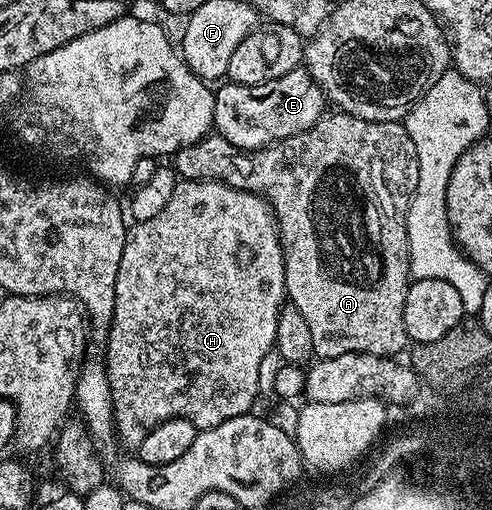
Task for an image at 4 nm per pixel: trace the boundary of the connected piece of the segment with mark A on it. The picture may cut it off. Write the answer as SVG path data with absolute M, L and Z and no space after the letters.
M343 113L325 114L314 126L305 131L294 133L285 139L278 139L269 147L258 147L255 151L243 151L241 147L230 145L226 137L209 133L194 145L181 146L175 152L174 171L181 180L211 179L225 183L228 187L252 191L260 195L276 216L276 228L280 230L280 244L284 246L284 290L287 298L306 317L306 326L310 329L310 341L314 341L313 356L316 359L342 357L342 353L370 353L385 357L399 356L399 351L409 346L410 340L406 333L406 321L402 321L402 309L406 305L406 293L410 282L410 245L406 233L406 217L412 194L416 187L421 186L418 177L418 153L414 153L414 141L410 141L410 133L404 128L403 122L387 123L386 121L362 121L362 117Z

